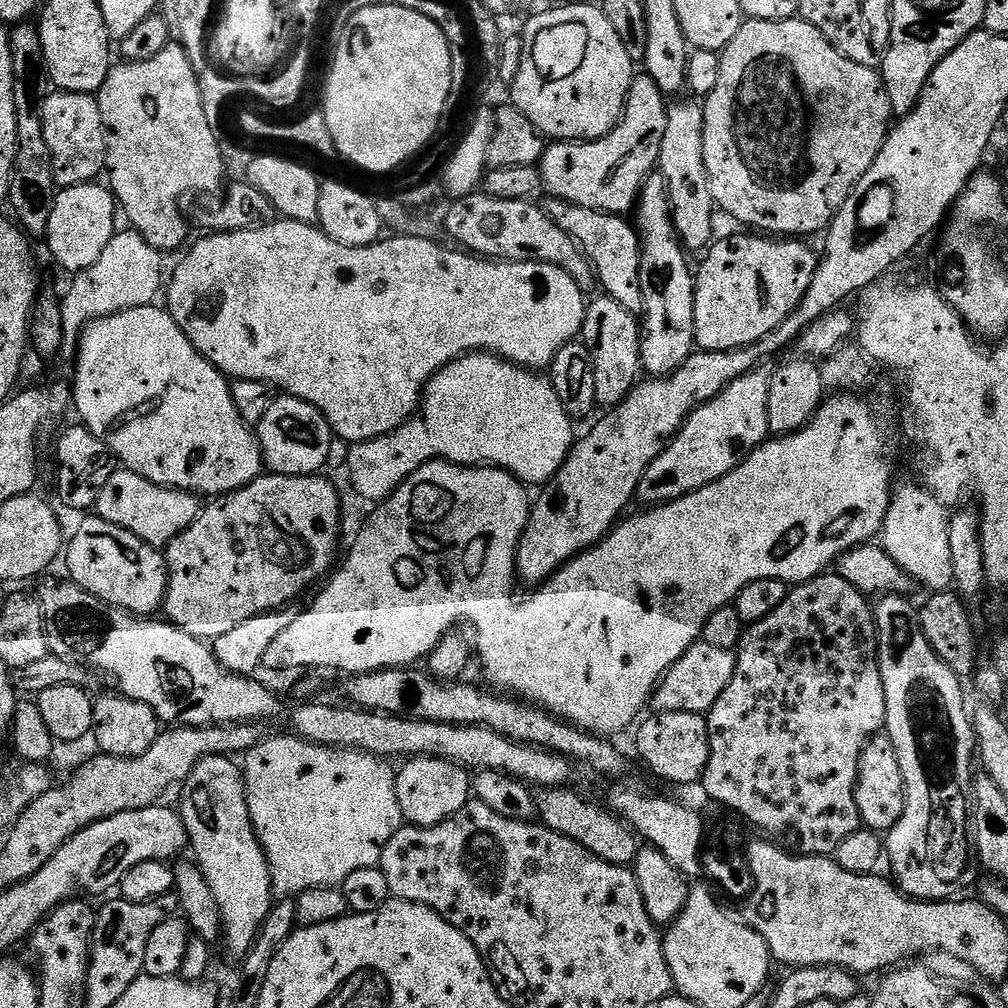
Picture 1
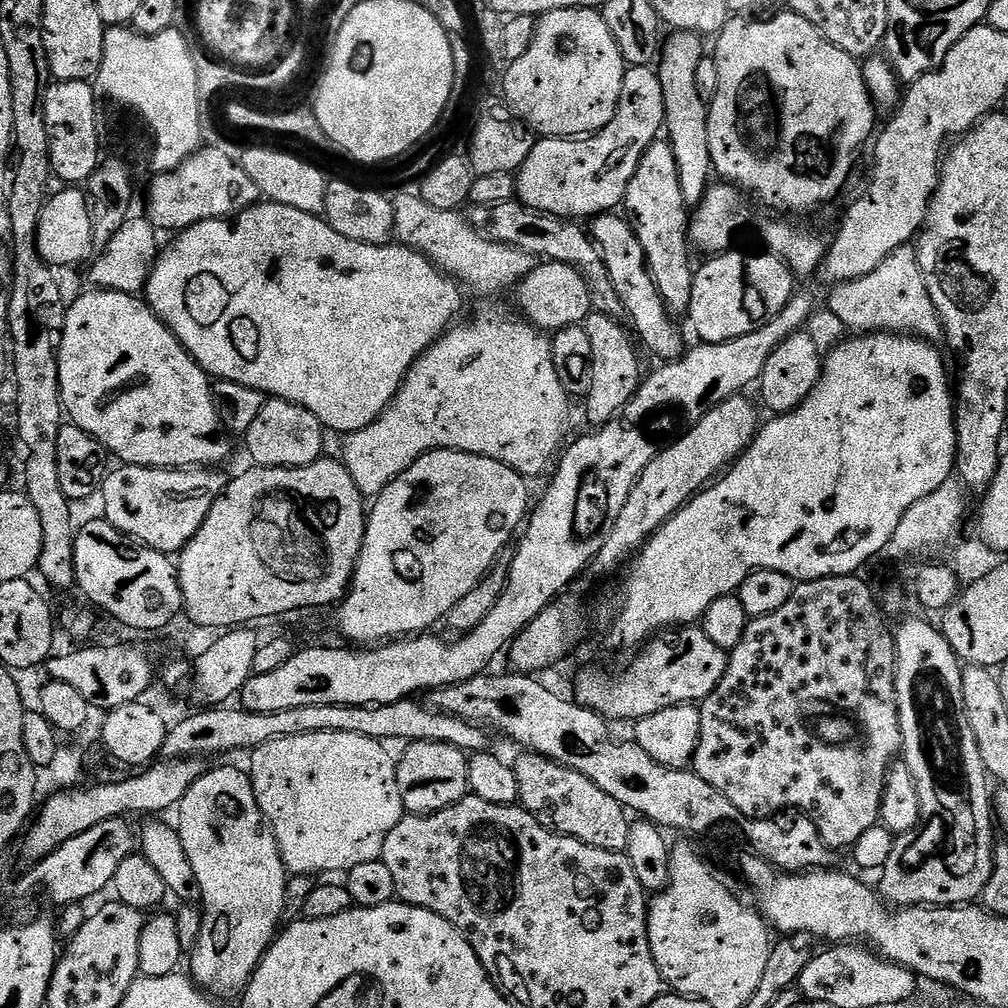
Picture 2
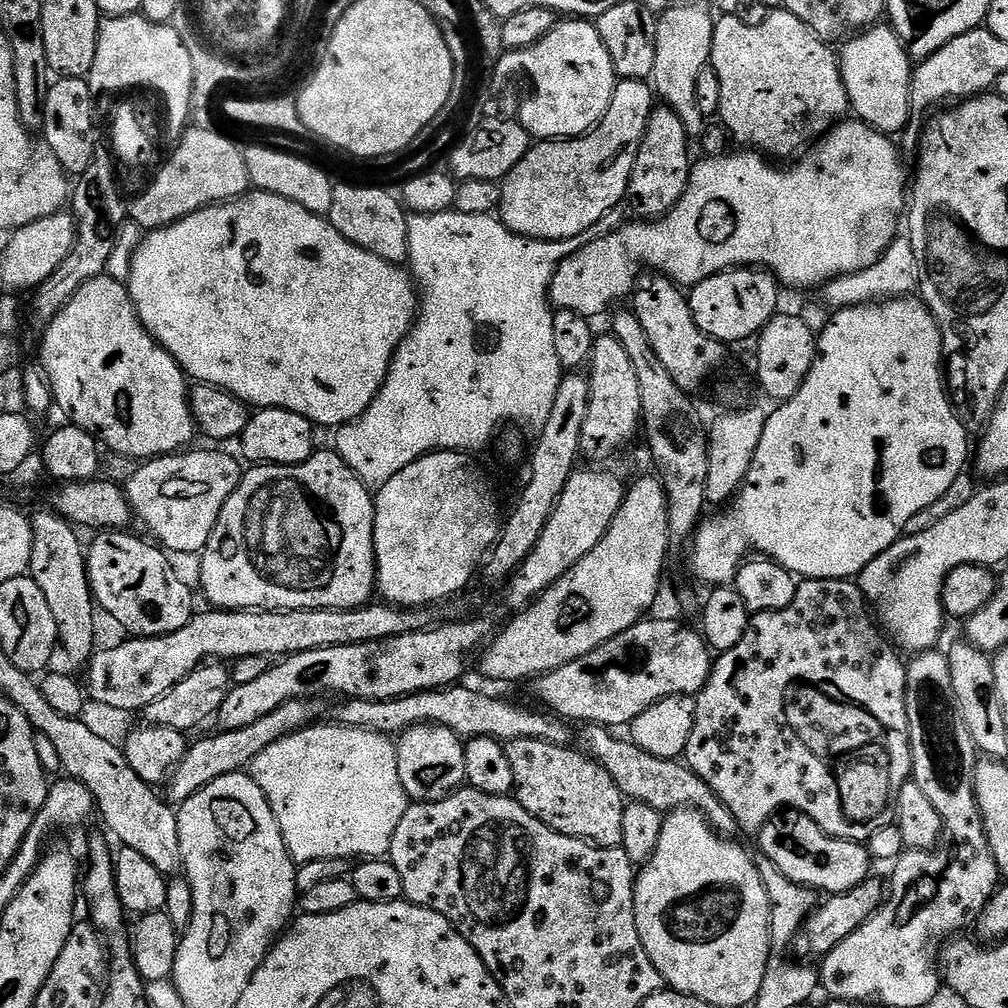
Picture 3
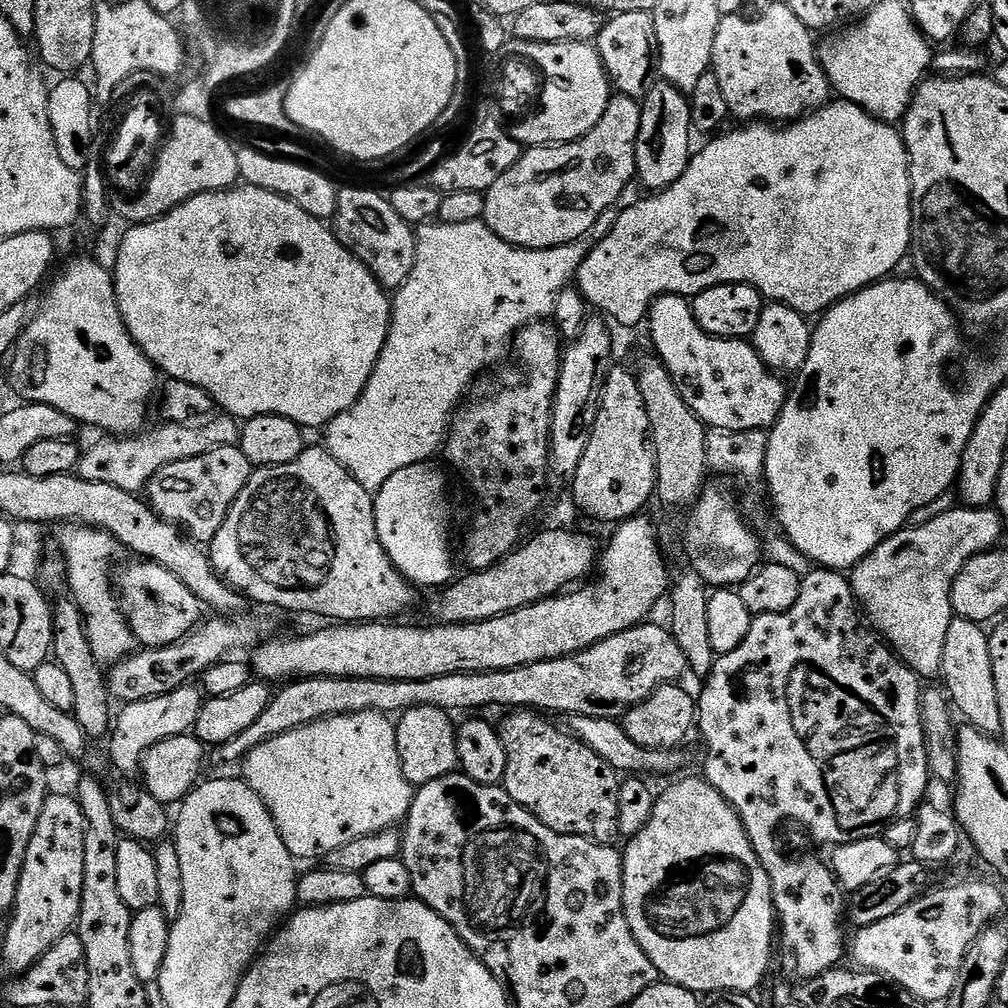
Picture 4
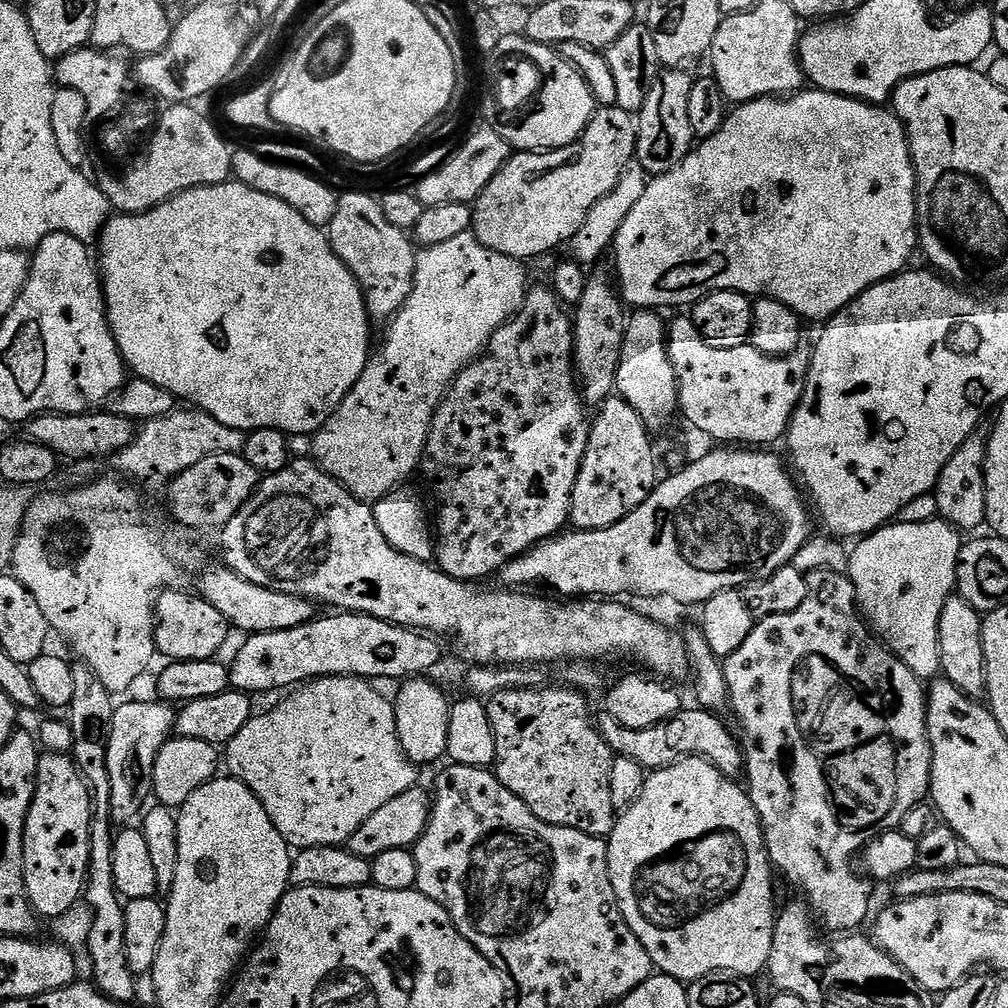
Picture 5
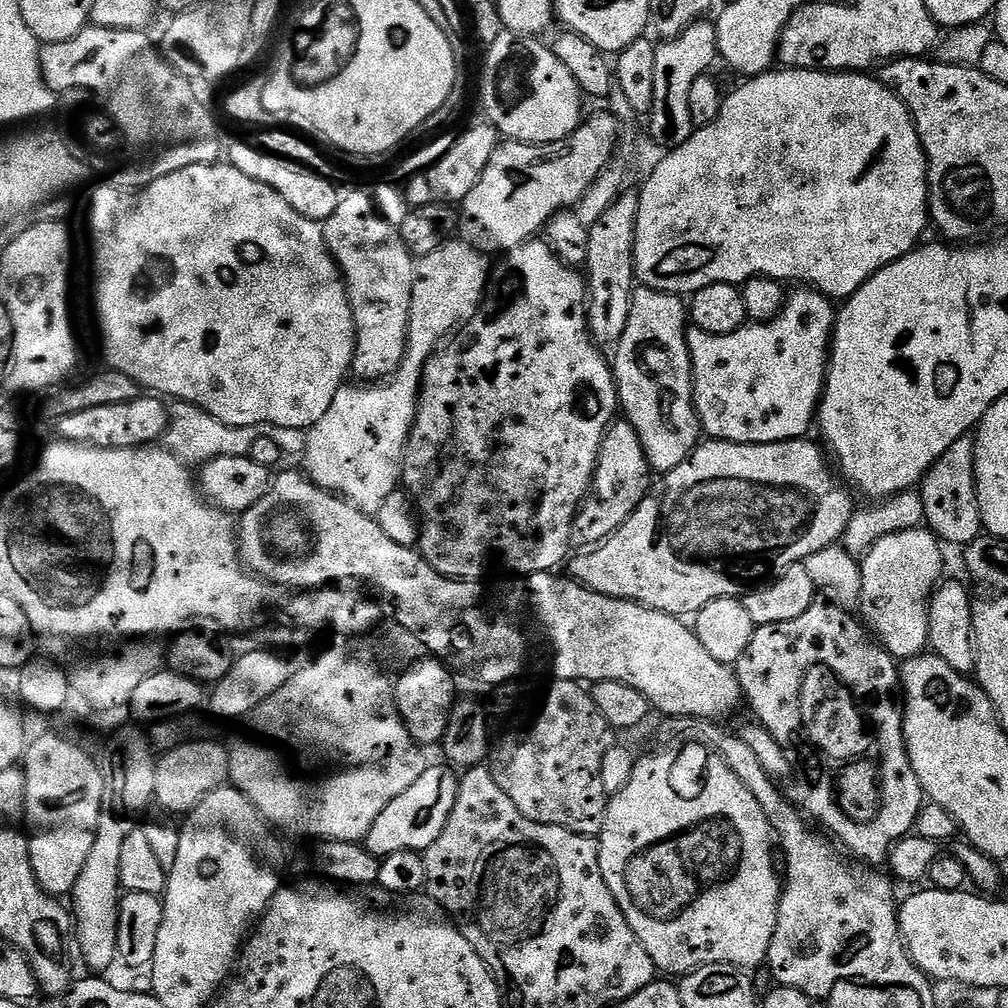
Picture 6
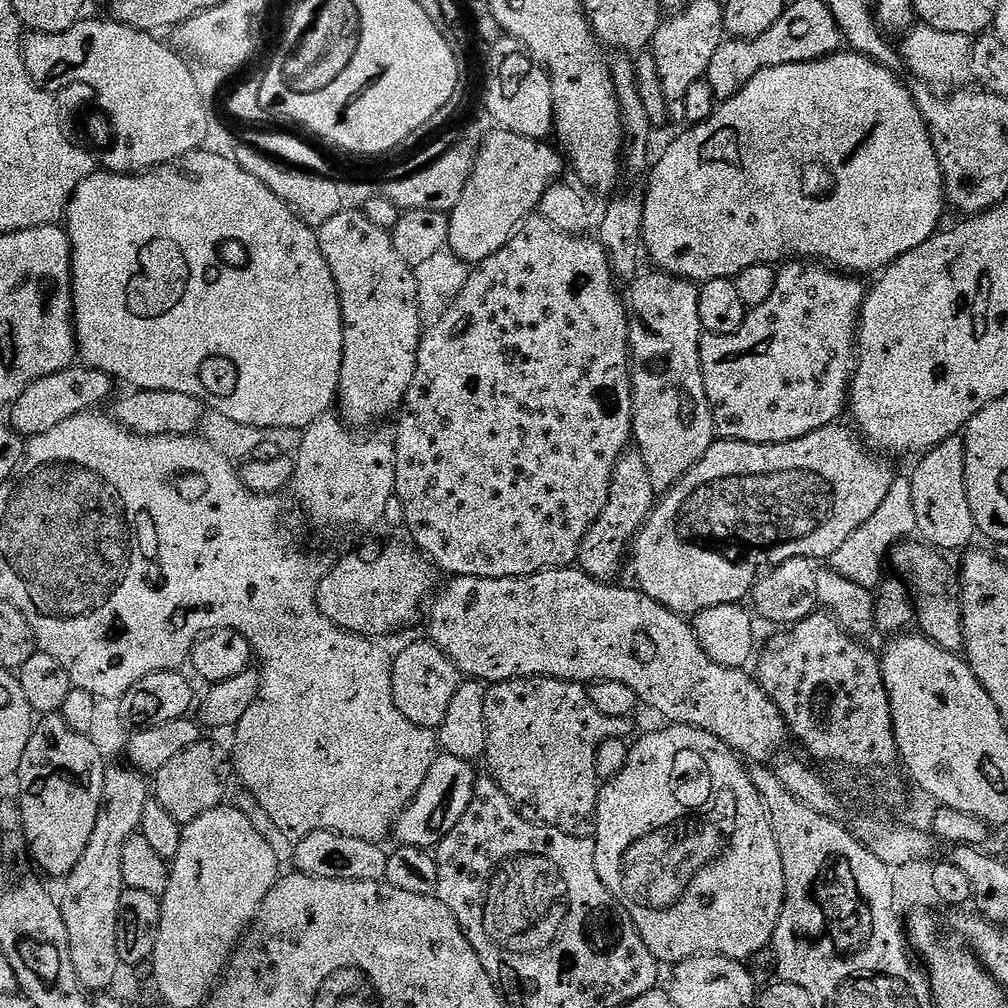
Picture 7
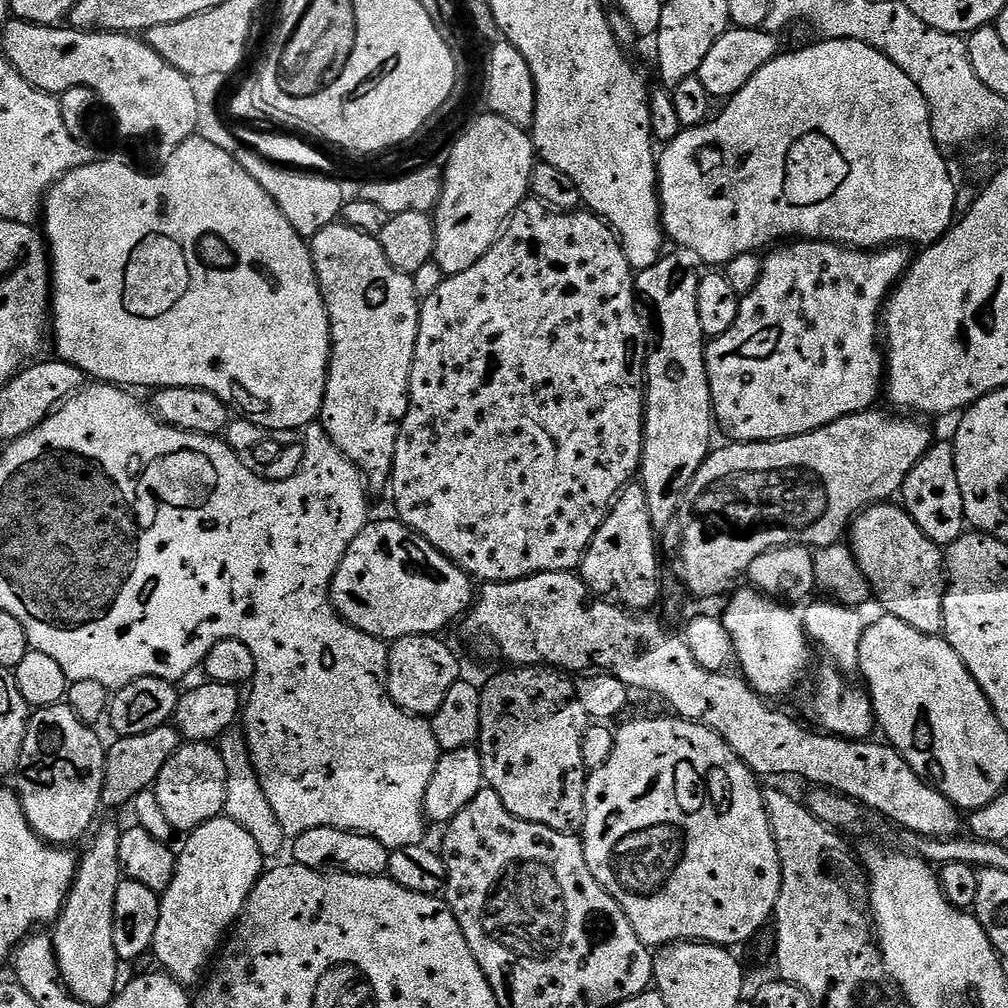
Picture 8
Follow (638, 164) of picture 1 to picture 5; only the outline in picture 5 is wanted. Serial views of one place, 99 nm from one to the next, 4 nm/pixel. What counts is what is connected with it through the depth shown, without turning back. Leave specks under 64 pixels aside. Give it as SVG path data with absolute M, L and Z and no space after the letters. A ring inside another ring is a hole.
M597 107L586 130L573 144L547 150L520 150L509 155L508 161L474 201L471 231L488 248L494 248L507 256L525 258L531 252L540 252L543 248L562 243L567 236L568 239L575 237L576 231L599 205L596 203L615 190L628 163L636 156L637 117L625 108L611 107Z

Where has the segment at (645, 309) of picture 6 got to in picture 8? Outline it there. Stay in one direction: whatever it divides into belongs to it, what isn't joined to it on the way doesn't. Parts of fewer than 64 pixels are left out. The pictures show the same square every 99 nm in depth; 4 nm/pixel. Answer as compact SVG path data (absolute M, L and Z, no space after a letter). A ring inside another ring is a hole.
M668 253L663 255L658 263L654 266L641 269L636 275L636 291L641 299L646 298L650 302L651 308L658 320L660 328L660 336L651 341L648 349L648 361L644 363L644 378L646 381L646 391L644 393L644 449L642 450L642 458L640 459L640 471L638 473L639 483L644 485L644 493L646 494L646 506L650 506L650 522L652 527L657 530L663 530L668 523L677 519L680 510L680 500L684 496L684 491L690 486L690 482L694 478L694 474L698 474L698 470L702 466L702 462L706 457L712 444L712 428L714 432L714 417L712 415L712 395L710 394L710 382L708 381L708 367L706 366L706 337L701 328L701 322L698 319L698 282L700 276L697 273L685 272L679 258Z

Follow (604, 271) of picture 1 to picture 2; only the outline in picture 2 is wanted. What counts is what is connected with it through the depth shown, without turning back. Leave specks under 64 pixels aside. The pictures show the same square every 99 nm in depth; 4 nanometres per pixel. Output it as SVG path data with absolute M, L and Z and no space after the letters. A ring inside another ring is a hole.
M601 214L591 221L592 241L600 249L602 258L606 262L606 270L610 270L614 290L618 290L618 298L622 298L622 302L626 306L628 320L634 332L634 327L636 327L635 335L638 340L638 335L640 335L639 343L641 345L644 343L654 355L661 356L661 361L671 362L681 355L682 349L685 347L684 340L680 337L675 322L672 321L675 319L670 315L662 294L658 294L658 286L654 286L654 282L650 278L642 242L638 242L631 223L623 215L620 215L621 217L616 215L620 214Z

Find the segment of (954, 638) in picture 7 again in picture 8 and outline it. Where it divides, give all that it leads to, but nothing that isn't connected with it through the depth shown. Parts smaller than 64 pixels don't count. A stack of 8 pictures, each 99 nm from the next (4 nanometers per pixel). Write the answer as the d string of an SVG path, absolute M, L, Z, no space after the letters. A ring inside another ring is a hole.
M896 502L870 504L850 525L850 547L862 574L870 582L875 599L885 613L902 618L922 634L939 636L944 631L942 606L946 573L941 545L930 542ZM852 536L852 540L851 540Z

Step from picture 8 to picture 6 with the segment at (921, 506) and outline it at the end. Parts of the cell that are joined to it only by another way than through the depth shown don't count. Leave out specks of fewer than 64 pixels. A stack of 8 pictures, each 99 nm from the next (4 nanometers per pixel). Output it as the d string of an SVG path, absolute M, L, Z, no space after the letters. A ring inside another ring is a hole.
M971 435L958 438L938 462L924 475L918 485L924 511L924 524L936 539L948 544L967 546L982 534L980 511L978 510L978 490L974 478L974 446L975 439Z

